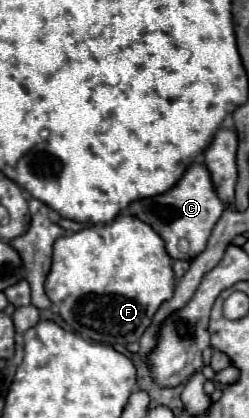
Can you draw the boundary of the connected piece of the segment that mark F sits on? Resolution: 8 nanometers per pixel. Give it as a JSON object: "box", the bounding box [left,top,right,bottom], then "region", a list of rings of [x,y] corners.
{"box":[44,216,174,346],"region":[[[116,216],[108,224],[96,224],[76,234],[58,238],[54,242],[52,270],[46,278],[44,288],[66,324],[84,340],[108,346],[130,344],[140,340],[160,304],[170,300],[174,294],[172,258],[166,254],[162,238],[150,224],[134,216]]]}

